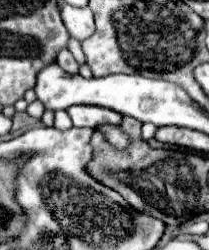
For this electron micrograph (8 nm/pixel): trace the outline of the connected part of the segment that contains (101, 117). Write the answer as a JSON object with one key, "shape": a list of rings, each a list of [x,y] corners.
{"shape":[[[71,106],[67,114],[73,120],[73,126],[97,128],[101,124],[121,124],[123,116],[101,106]]]}

